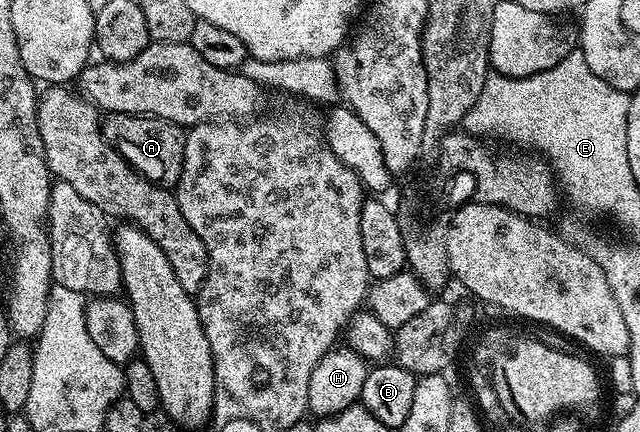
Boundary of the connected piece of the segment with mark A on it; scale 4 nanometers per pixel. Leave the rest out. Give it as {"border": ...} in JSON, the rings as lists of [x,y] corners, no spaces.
{"border":[[[113,111],[103,116],[102,130],[104,140],[116,148],[139,175],[144,175],[159,187],[175,188],[184,164],[185,128],[165,119],[153,119],[150,115],[127,115]]]}

